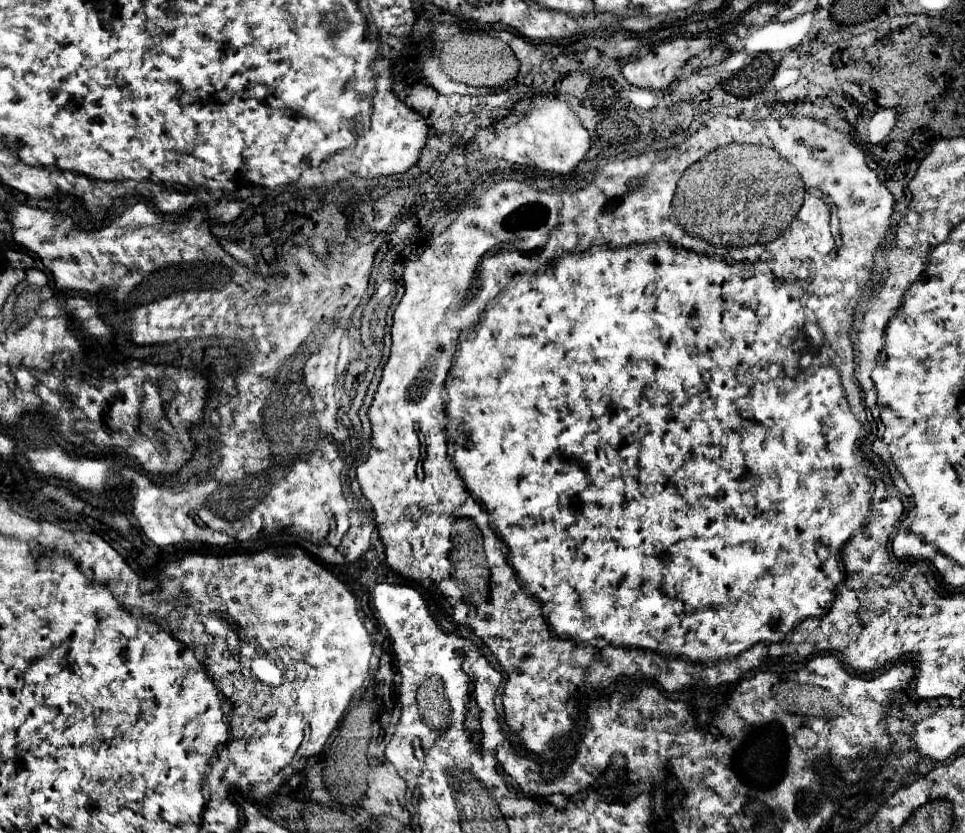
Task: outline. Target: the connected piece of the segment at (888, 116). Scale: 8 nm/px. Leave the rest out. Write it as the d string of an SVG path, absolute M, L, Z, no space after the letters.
M880 109L874 113L874 117L868 123L868 143L880 145L880 141L892 131L896 123L896 111L894 109Z

